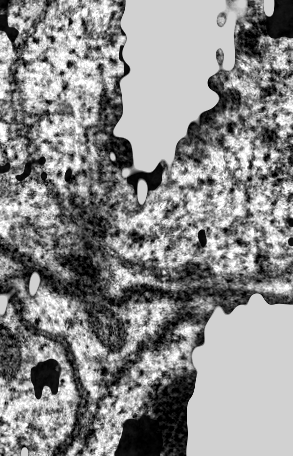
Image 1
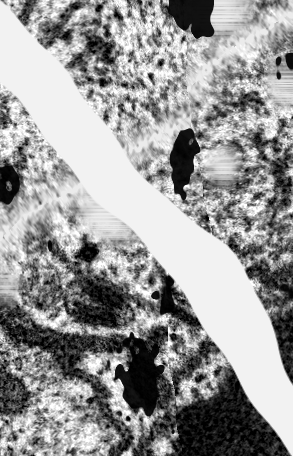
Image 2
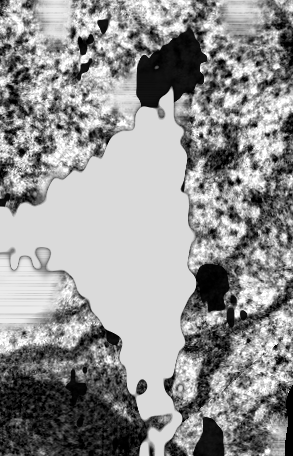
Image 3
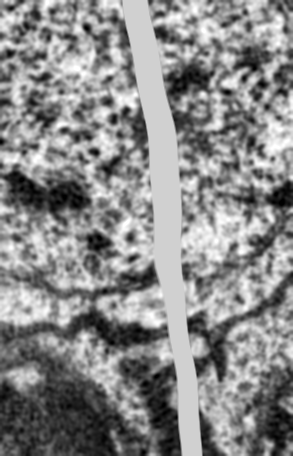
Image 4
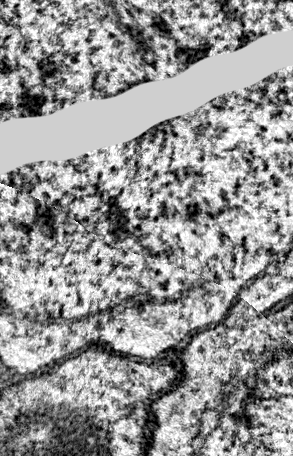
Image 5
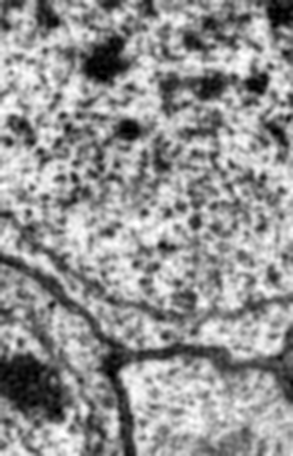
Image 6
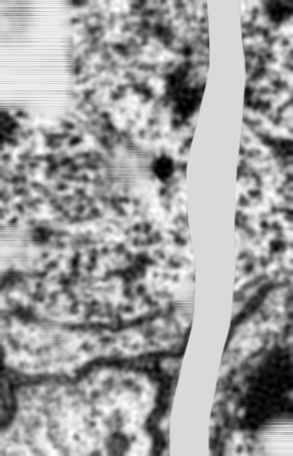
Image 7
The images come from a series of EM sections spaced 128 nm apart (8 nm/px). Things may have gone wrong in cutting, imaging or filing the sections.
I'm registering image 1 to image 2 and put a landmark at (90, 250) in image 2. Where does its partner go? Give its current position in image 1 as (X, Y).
(83, 212)

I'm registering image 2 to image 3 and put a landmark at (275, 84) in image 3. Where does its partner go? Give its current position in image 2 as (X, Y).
(0, 122)

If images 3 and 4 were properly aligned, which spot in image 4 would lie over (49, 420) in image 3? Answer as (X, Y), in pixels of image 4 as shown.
(48, 385)

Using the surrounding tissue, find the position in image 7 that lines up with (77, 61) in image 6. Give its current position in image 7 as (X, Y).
(256, 99)

